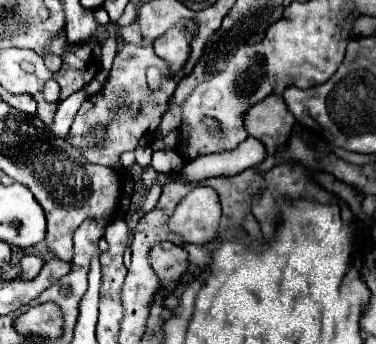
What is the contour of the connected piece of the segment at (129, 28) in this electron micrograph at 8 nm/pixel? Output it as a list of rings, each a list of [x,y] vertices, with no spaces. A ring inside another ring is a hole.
[[[137,22],[121,27],[119,30],[119,35],[124,42],[134,43],[139,46],[143,45],[143,37]]]

